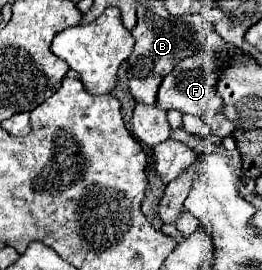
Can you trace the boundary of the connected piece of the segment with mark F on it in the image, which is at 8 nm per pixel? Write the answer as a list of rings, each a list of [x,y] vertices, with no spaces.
[[[205,50],[205,52],[197,52],[191,58],[185,58],[177,64],[177,68],[173,68],[173,72],[169,72],[157,92],[157,104],[161,104],[161,108],[165,110],[179,110],[183,114],[193,114],[193,116],[203,116],[207,114],[219,114],[223,108],[223,100],[217,94],[217,82],[221,76],[221,70],[231,64],[235,60],[235,56],[231,52],[217,52],[217,50]]]

